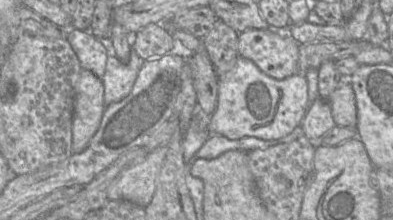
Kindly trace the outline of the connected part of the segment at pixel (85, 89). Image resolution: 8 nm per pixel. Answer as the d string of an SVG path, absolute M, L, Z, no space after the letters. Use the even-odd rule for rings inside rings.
M82 70L75 88L72 150L80 153L98 130L106 107L102 78Z

